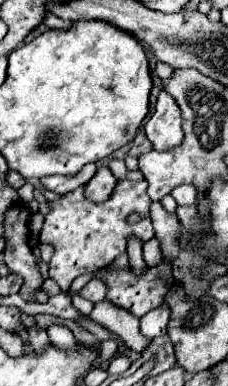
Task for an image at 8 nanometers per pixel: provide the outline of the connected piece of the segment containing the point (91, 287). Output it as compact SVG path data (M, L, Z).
M92 278L78 294L84 296L84 298L88 298L88 300L92 300L92 302L98 302L98 300L106 298L106 292L108 292L106 282L100 280L100 278Z

